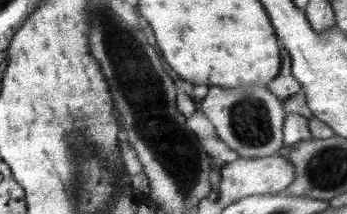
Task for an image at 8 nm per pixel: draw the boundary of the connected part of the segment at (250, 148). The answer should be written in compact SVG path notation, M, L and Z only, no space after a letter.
M243 85L237 89L219 89L209 86L207 95L201 100L201 111L214 125L217 137L243 159L257 159L277 154L283 147L284 119L283 103L275 93L263 85Z

